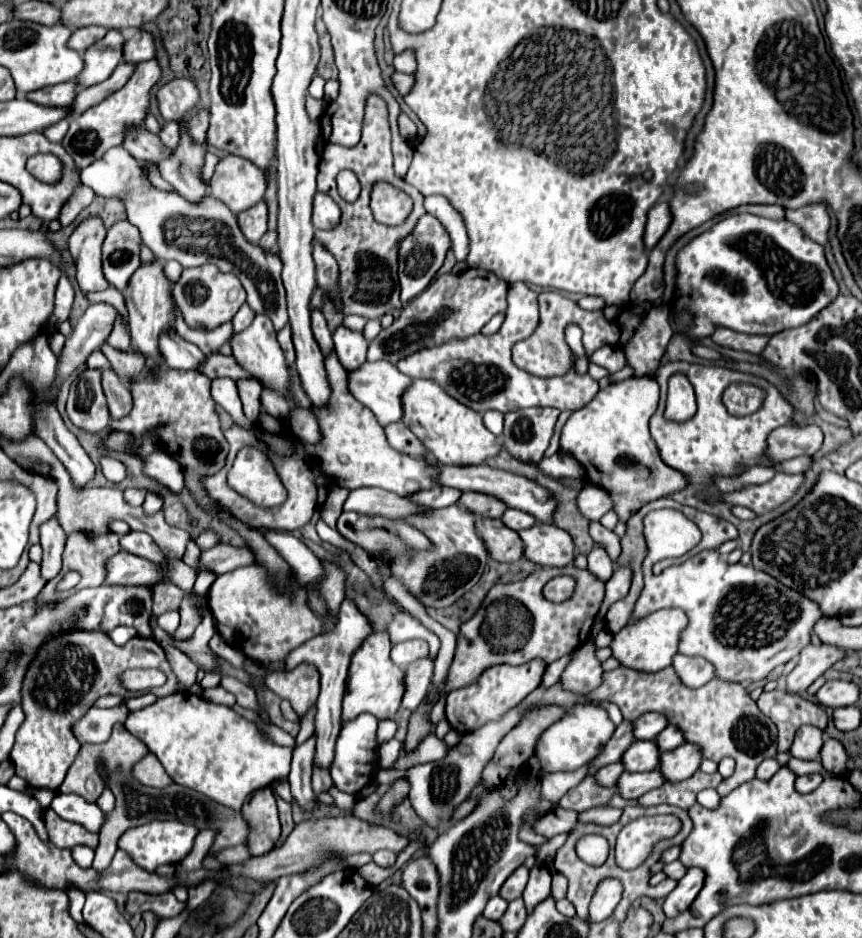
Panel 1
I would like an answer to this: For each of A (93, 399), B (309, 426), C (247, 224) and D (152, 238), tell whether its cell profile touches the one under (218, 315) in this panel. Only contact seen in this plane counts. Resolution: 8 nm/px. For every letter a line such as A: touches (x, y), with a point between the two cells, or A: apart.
A: apart
B: apart
C: apart
D: touches (225, 272)

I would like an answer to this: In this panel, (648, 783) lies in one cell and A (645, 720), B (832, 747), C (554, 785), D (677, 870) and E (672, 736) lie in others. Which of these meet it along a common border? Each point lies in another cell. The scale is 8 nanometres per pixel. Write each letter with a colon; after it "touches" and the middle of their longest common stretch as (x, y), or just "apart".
A: apart
B: apart
C: apart
D: apart
E: apart

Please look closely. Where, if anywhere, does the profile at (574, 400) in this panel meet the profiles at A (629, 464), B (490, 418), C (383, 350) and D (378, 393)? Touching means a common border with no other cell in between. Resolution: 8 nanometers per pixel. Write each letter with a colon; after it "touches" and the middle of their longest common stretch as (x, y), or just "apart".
A: touches (587, 403)
B: touches (495, 410)
C: touches (437, 345)
D: touches (403, 373)

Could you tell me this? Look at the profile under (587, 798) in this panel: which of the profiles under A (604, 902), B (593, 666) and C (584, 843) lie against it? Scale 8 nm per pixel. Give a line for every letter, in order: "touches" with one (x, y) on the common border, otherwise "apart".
A: apart
B: apart
C: apart

